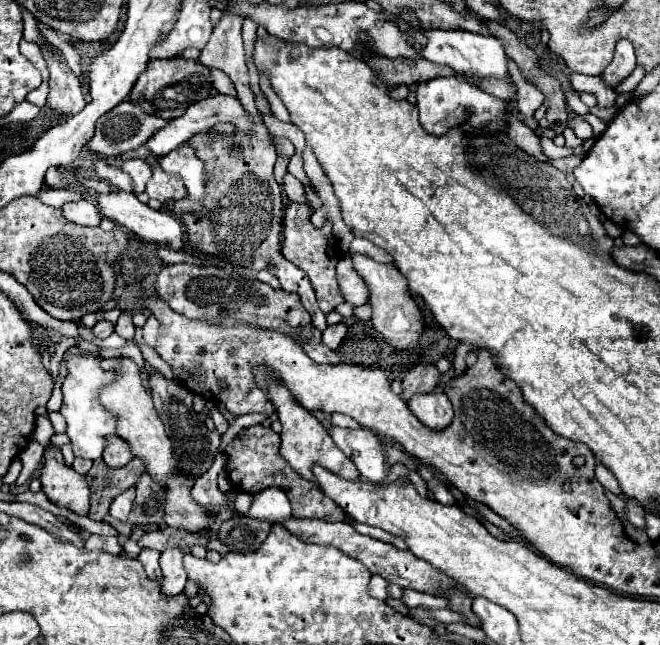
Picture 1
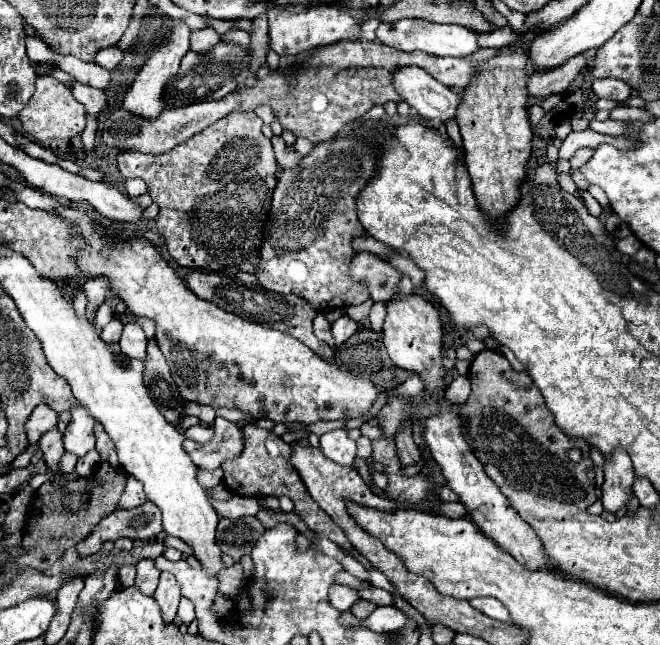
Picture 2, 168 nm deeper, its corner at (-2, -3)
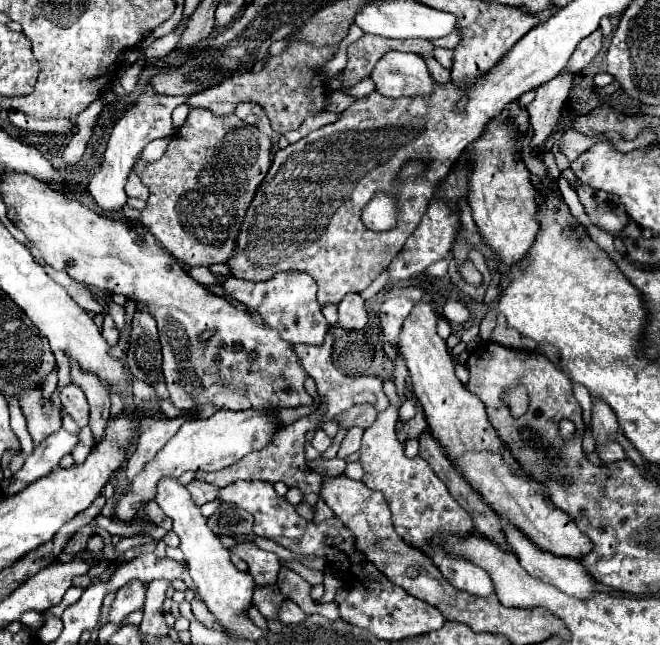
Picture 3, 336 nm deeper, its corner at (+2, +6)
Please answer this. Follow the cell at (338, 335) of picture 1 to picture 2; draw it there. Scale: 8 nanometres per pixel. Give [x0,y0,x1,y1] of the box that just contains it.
[332,316,358,346]

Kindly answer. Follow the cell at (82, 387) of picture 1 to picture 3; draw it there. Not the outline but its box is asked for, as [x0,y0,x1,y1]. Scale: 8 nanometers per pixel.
[14,429,78,483]

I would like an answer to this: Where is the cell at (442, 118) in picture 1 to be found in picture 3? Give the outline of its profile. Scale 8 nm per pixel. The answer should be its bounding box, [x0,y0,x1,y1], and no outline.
[372,51,434,97]

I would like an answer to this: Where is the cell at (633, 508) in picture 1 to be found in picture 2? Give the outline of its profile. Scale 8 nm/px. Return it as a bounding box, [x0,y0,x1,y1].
[602,448,634,512]

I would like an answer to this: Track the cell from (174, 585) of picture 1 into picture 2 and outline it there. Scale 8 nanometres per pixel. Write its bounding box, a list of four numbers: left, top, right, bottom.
[154,572,182,624]

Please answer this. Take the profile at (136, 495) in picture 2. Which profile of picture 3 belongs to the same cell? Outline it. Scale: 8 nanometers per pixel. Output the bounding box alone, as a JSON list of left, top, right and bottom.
[126,415,190,483]

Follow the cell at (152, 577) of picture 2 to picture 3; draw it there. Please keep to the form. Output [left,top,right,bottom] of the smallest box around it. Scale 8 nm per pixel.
[110,581,146,623]

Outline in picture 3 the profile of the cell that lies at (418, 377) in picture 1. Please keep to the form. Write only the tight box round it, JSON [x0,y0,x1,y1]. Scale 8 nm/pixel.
[334,405,376,429]

